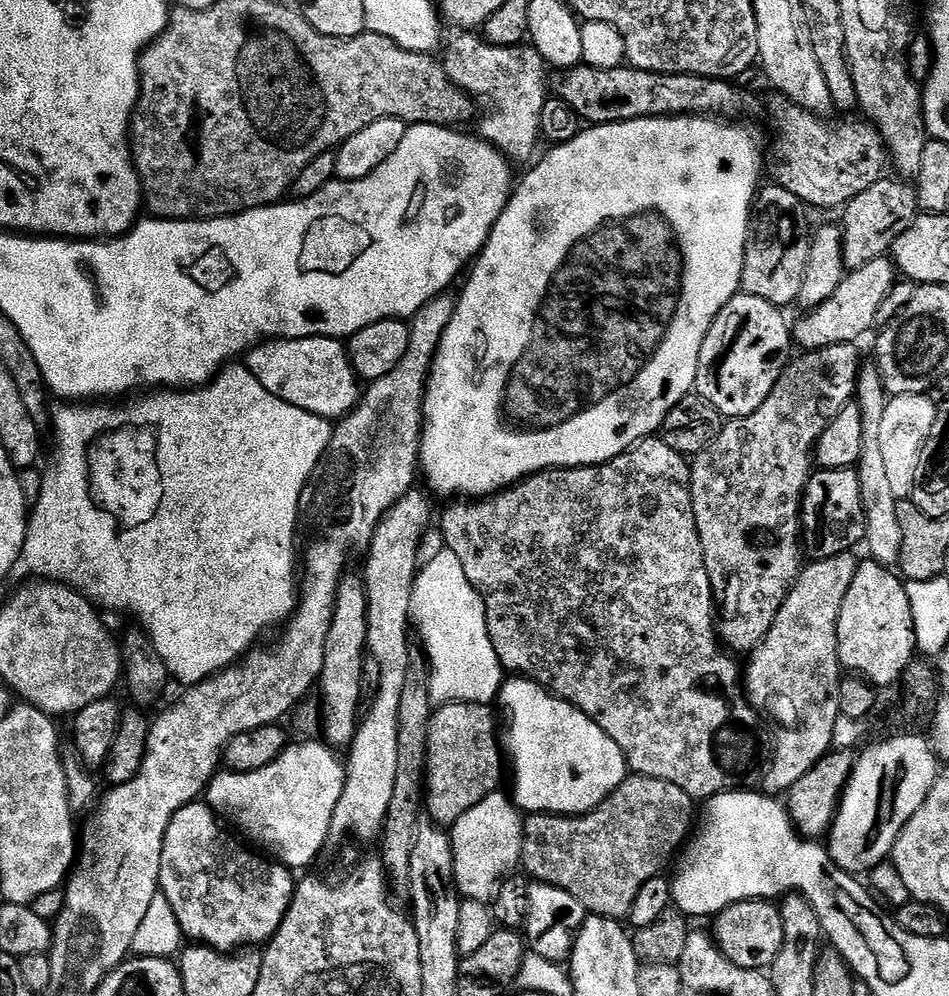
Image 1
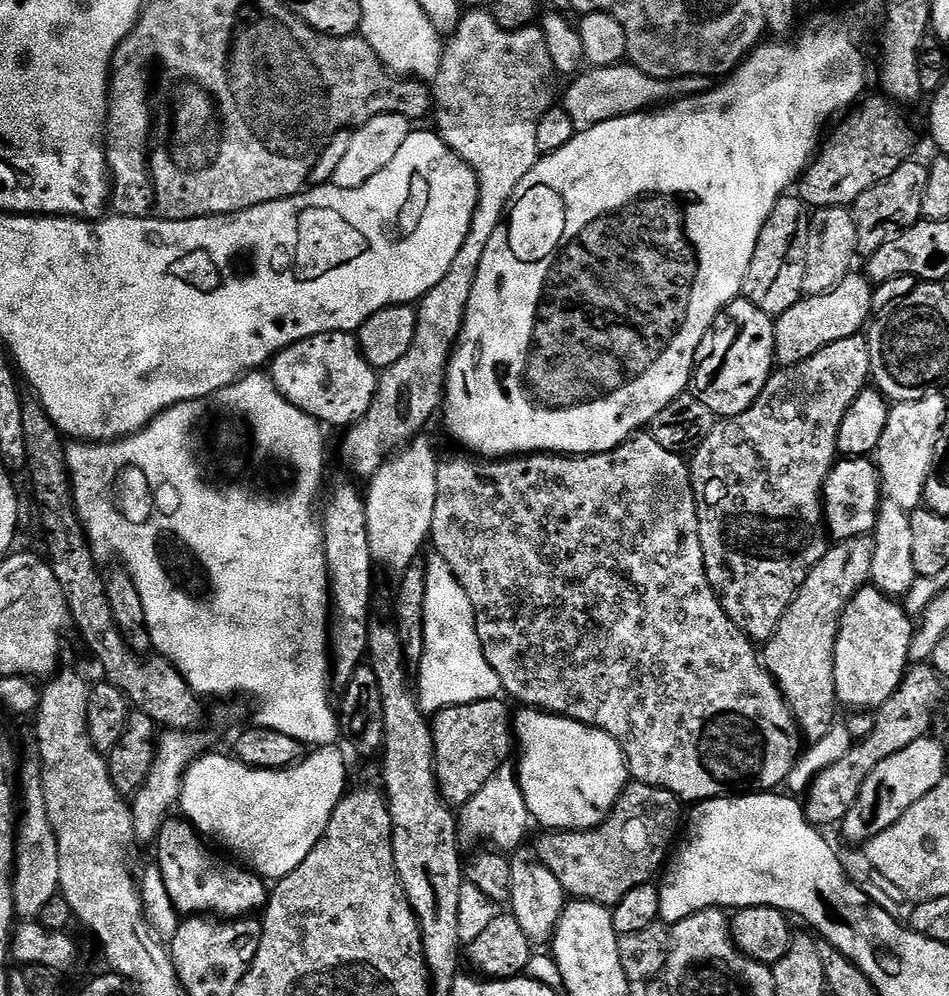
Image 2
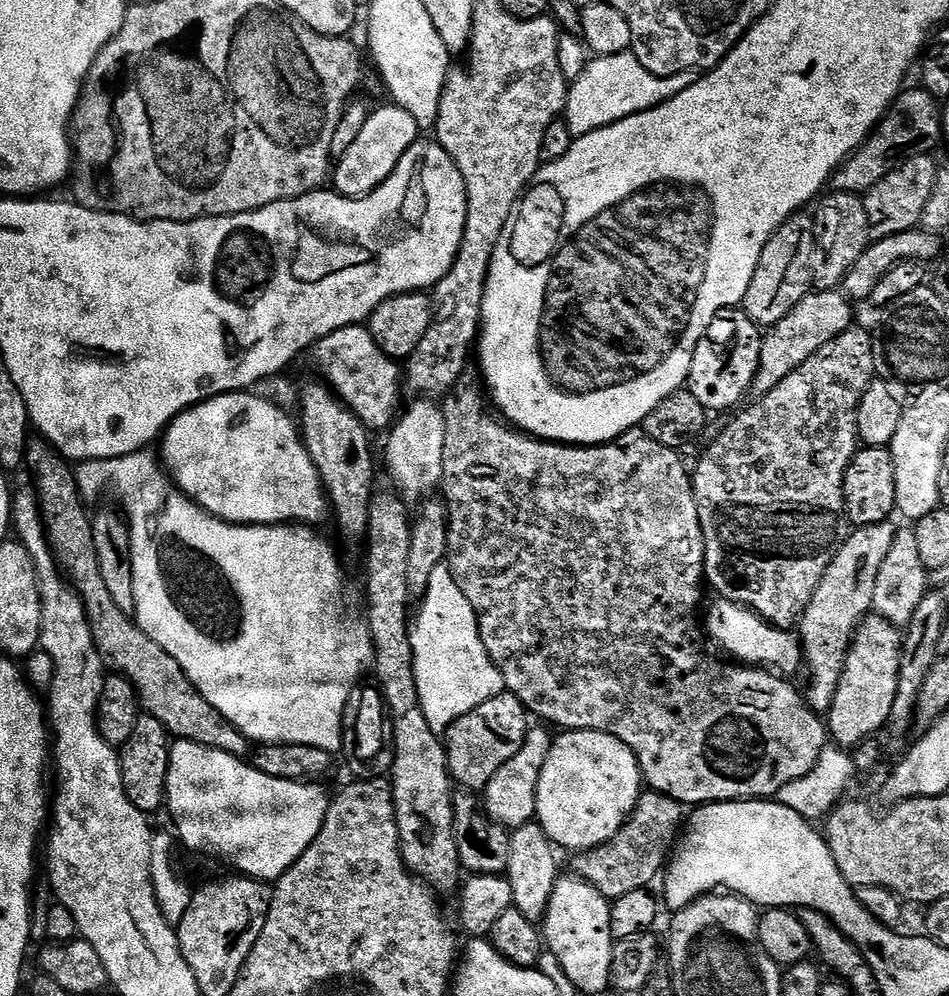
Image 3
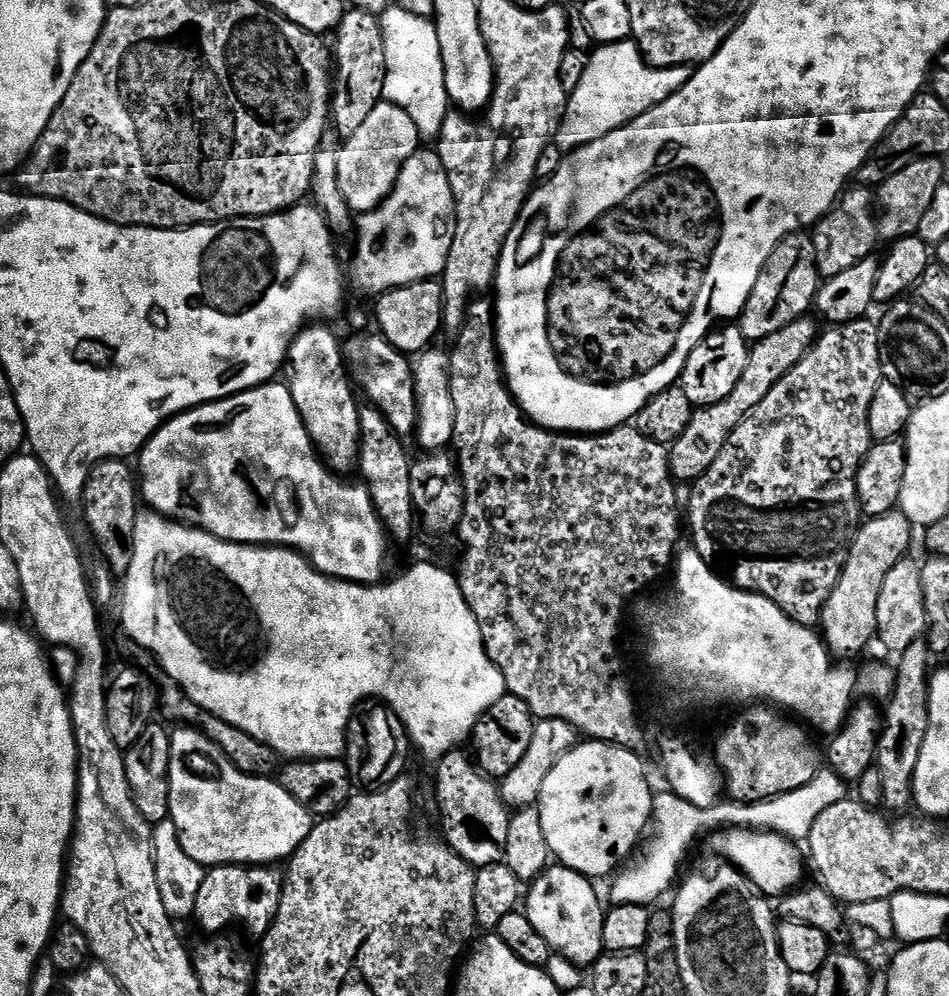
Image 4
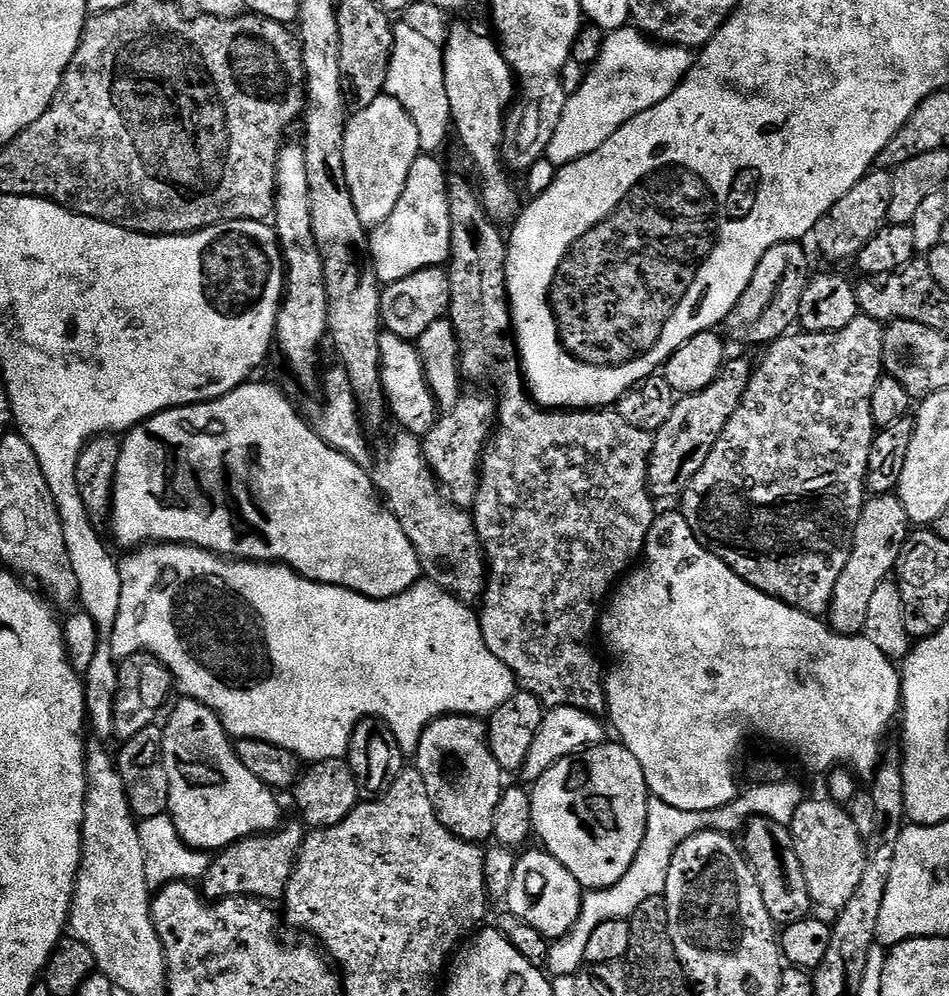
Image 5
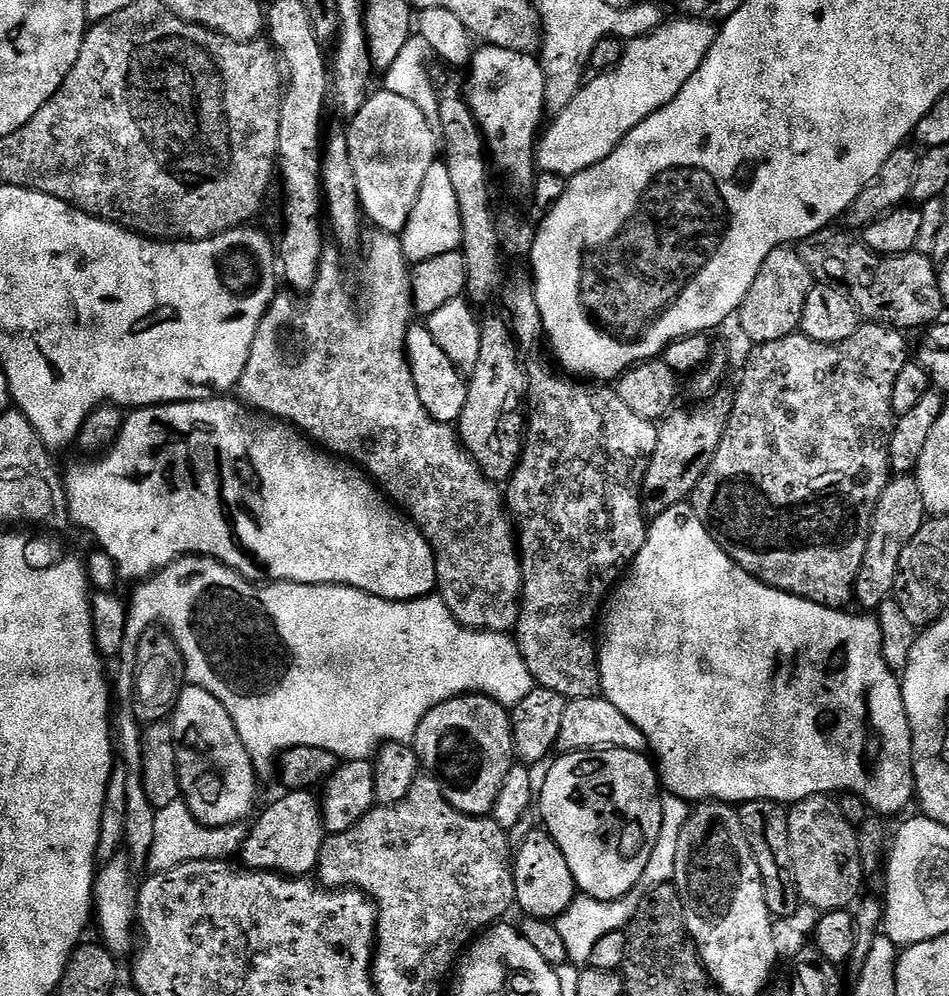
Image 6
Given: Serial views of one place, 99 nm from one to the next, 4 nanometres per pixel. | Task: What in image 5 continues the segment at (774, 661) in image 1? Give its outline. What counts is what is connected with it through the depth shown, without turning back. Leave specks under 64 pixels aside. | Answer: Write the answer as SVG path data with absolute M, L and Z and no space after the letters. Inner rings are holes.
M880 494L875 498L877 500L867 501L864 512L856 524L856 542L852 549L852 557L848 559L848 565L840 575L840 581L836 583L836 595L832 597L830 605L831 625L837 632L842 632L846 636L863 633L868 628L868 615L871 614L876 591L880 584L891 577L888 576L891 572L893 575L909 543L908 511L899 495Z

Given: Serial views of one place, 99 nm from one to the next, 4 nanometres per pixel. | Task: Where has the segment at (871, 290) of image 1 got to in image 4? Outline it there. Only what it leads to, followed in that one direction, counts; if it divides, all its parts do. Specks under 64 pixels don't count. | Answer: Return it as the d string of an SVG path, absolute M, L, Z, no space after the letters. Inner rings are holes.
M811 315L799 316L794 322L790 322L790 326L782 326L782 330L774 330L774 334L755 341L751 345L746 370L738 386L734 386L734 390L726 394L722 402L693 411L690 425L686 426L683 434L669 447L669 464L673 479L694 482L714 464L714 459L718 458L718 454L725 448L730 434L737 424L742 422L742 418L746 418L750 410L754 410L754 406L758 406L758 402L762 402L762 398L766 398L766 394L770 394L770 390L774 390L774 386L782 382L785 374L794 370L794 366L798 366L798 362L802 362L804 355L812 349L818 339L816 324L812 319Z

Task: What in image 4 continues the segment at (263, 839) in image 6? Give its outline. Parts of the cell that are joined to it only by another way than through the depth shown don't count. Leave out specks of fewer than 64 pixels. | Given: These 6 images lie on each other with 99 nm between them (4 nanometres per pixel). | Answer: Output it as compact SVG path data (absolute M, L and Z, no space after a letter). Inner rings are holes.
M220 864L209 867L204 873L202 886L198 886L192 916L197 926L205 928L208 934L215 933L212 932L215 928L224 928L227 924L244 924L246 931L264 934L278 914L280 889L283 886L284 877L276 866Z

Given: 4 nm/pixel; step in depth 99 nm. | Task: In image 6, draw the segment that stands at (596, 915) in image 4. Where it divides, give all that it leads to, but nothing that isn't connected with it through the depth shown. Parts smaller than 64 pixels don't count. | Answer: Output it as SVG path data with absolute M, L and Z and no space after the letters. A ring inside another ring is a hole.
M537 830L529 834L514 856L514 900L528 916L551 921L571 907L578 896L578 889L566 866L566 858L547 831Z

